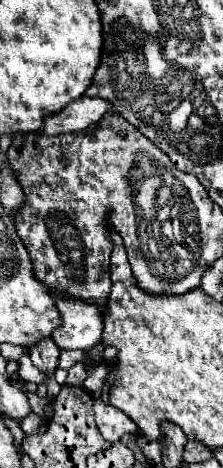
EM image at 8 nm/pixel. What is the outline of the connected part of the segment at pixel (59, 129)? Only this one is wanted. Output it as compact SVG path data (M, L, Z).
M80 97L78 101L70 103L56 115L46 117L42 133L44 135L62 135L62 133L76 133L96 125L108 111L112 111L112 103L102 97Z

